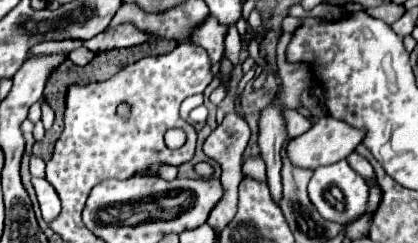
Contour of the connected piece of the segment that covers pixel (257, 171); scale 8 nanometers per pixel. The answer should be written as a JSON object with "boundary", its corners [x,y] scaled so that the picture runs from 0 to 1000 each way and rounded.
{"boundary":[[[622,642],[612,650],[593,650],[579,683],[579,716],[584,733],[603,733],[617,749],[636,749],[636,700],[632,700],[632,667],[622,658]]]}

